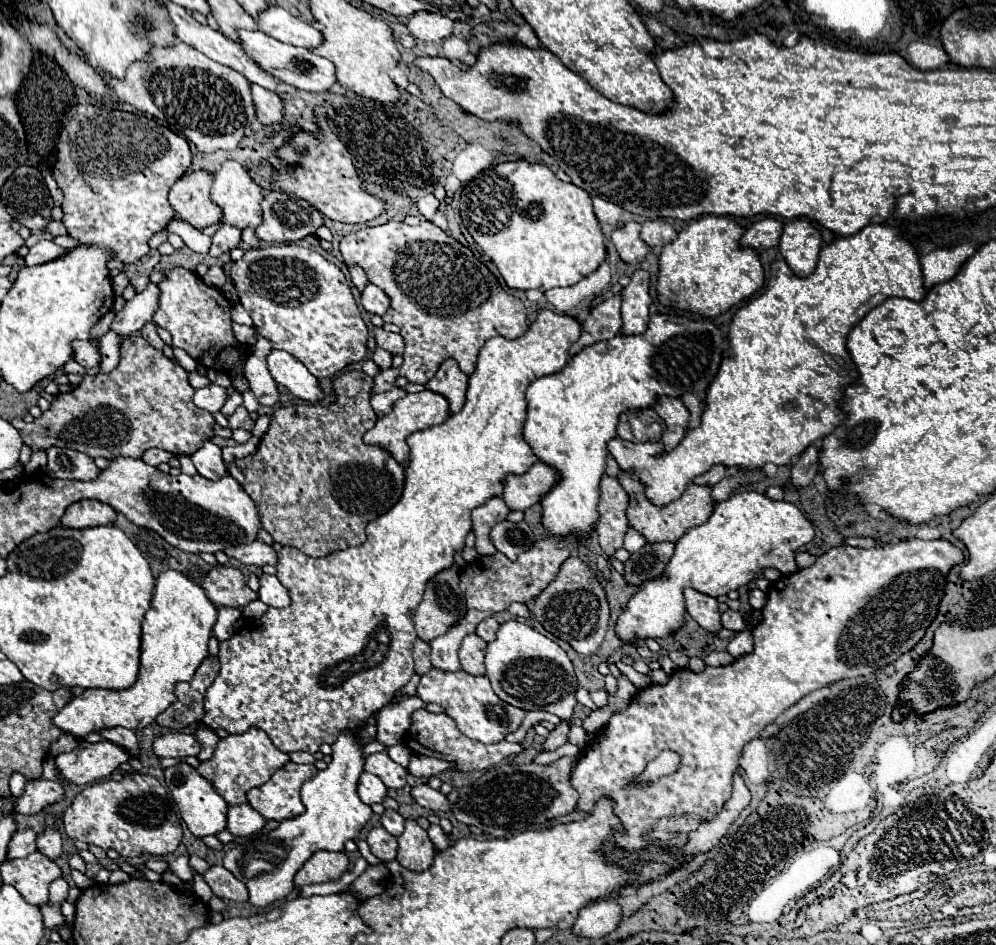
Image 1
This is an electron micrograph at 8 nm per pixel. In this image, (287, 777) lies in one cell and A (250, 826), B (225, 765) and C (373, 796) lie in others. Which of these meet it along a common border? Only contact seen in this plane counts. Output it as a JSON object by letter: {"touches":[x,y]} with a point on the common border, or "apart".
{"A":{"touches":[258,811]},"B":{"touches":[265,781]},"C":"apart"}

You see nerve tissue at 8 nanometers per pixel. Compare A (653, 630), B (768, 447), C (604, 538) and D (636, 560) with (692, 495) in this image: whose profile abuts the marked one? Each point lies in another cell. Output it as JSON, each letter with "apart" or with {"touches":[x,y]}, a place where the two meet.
{"A":{"touches":[697,525]},"B":{"touches":[646,496]},"C":{"touches":[628,502]},"D":{"touches":[660,541]}}

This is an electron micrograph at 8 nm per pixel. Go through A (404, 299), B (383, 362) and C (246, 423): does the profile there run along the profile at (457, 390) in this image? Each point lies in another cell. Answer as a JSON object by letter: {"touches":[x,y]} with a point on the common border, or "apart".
{"A":{"touches":[442,363]},"B":"apart","C":"apart"}

